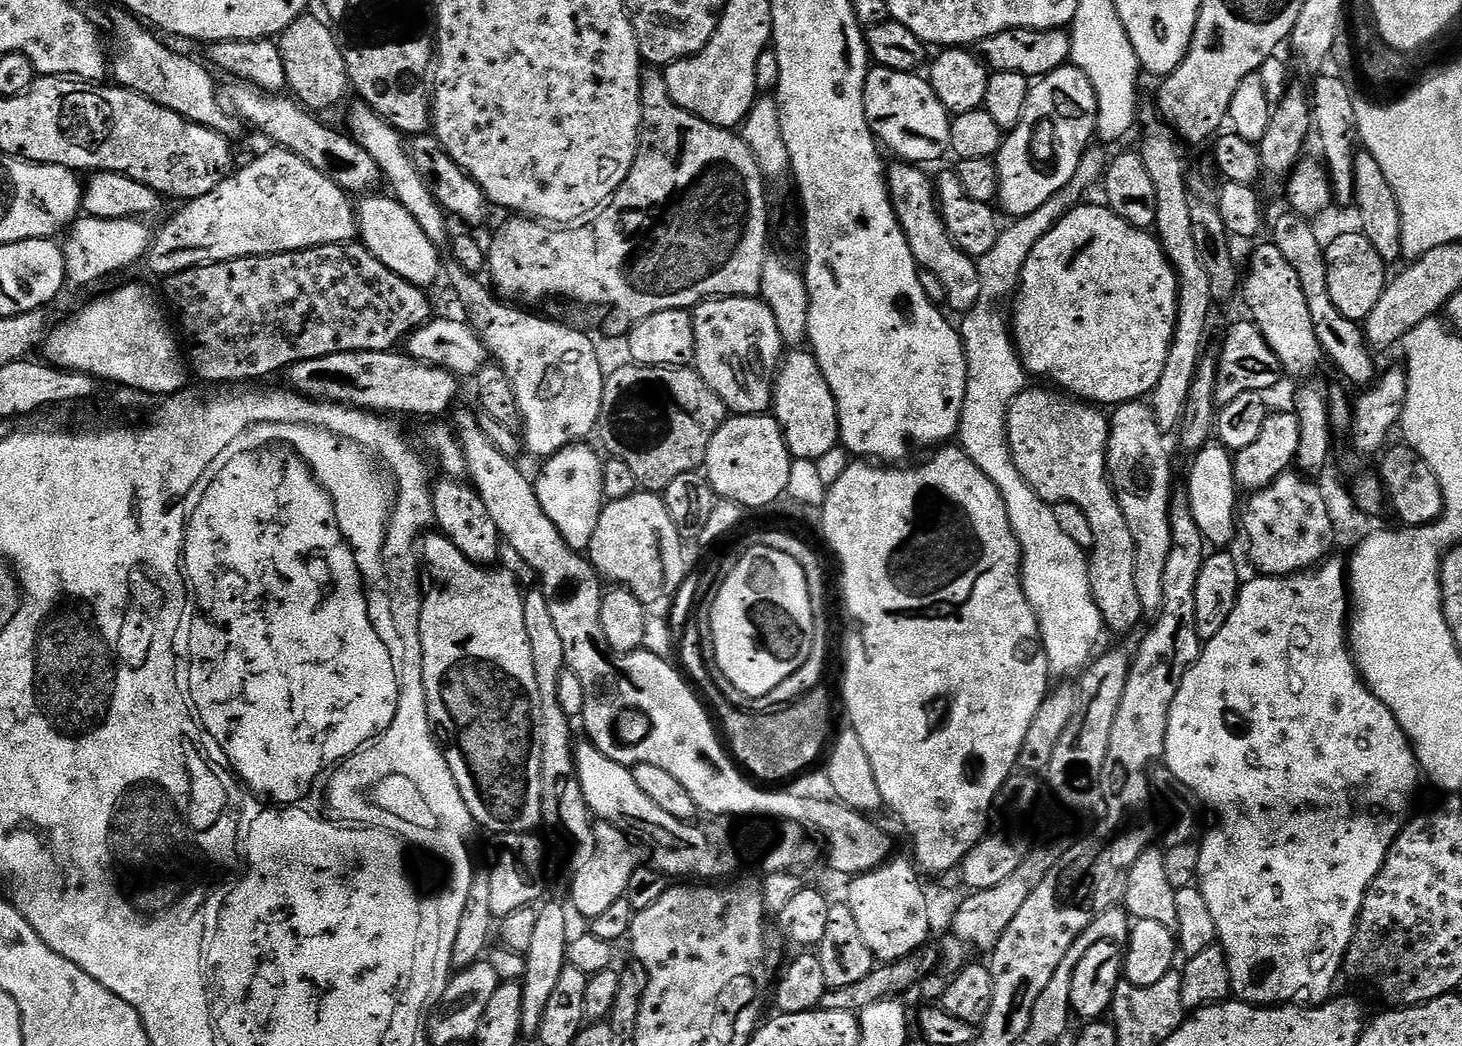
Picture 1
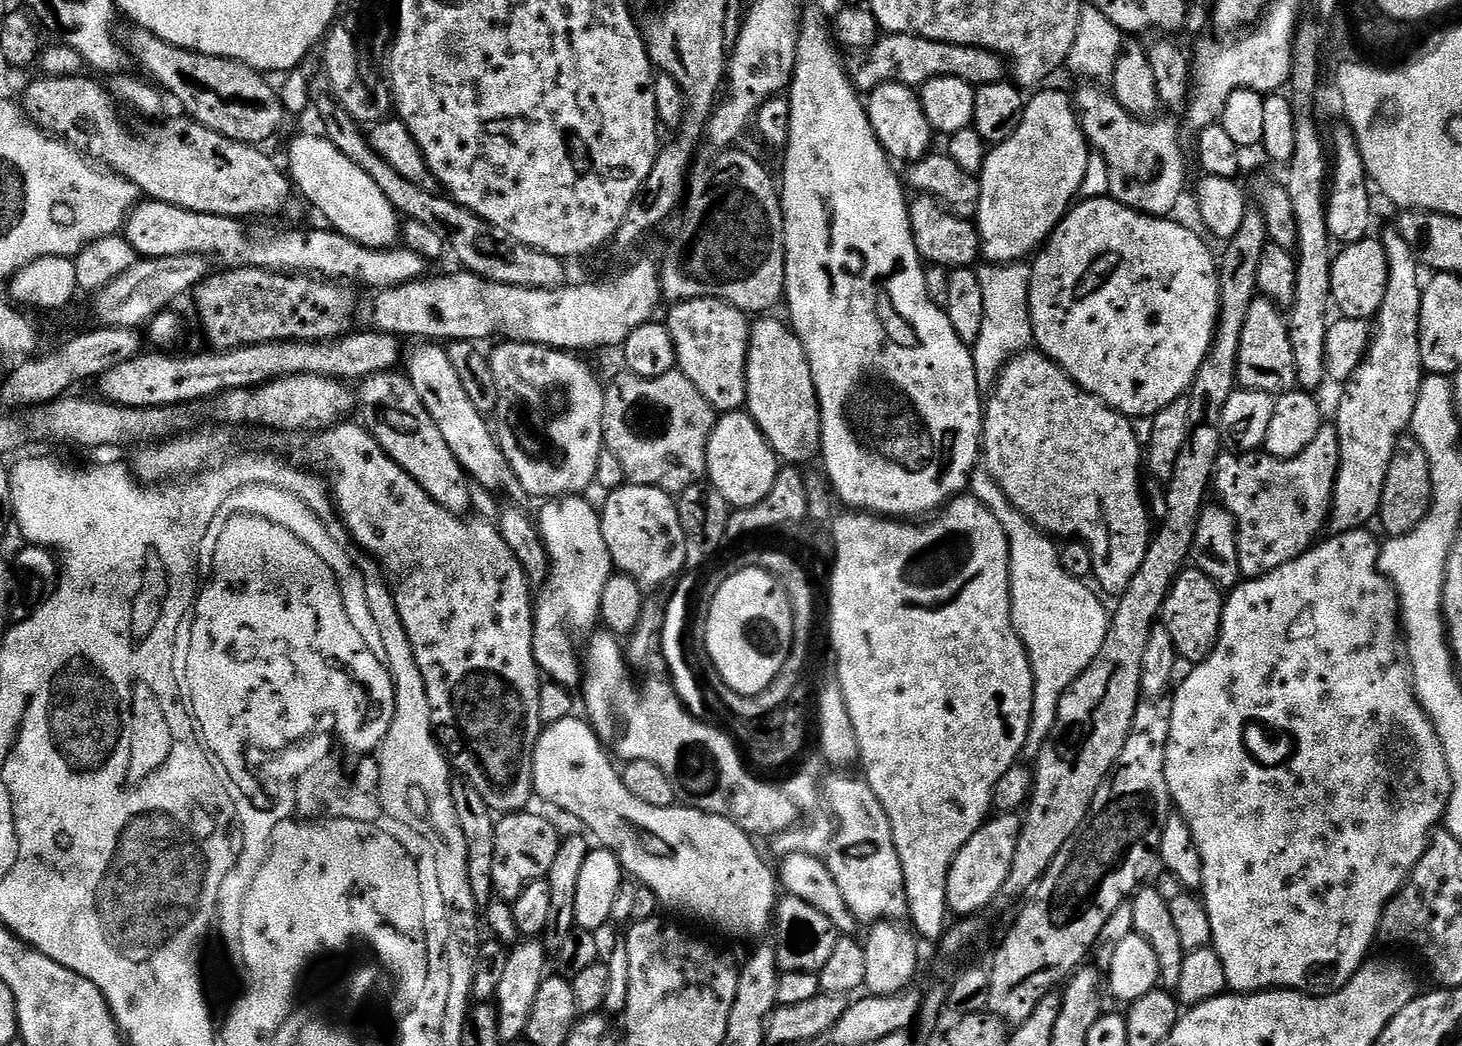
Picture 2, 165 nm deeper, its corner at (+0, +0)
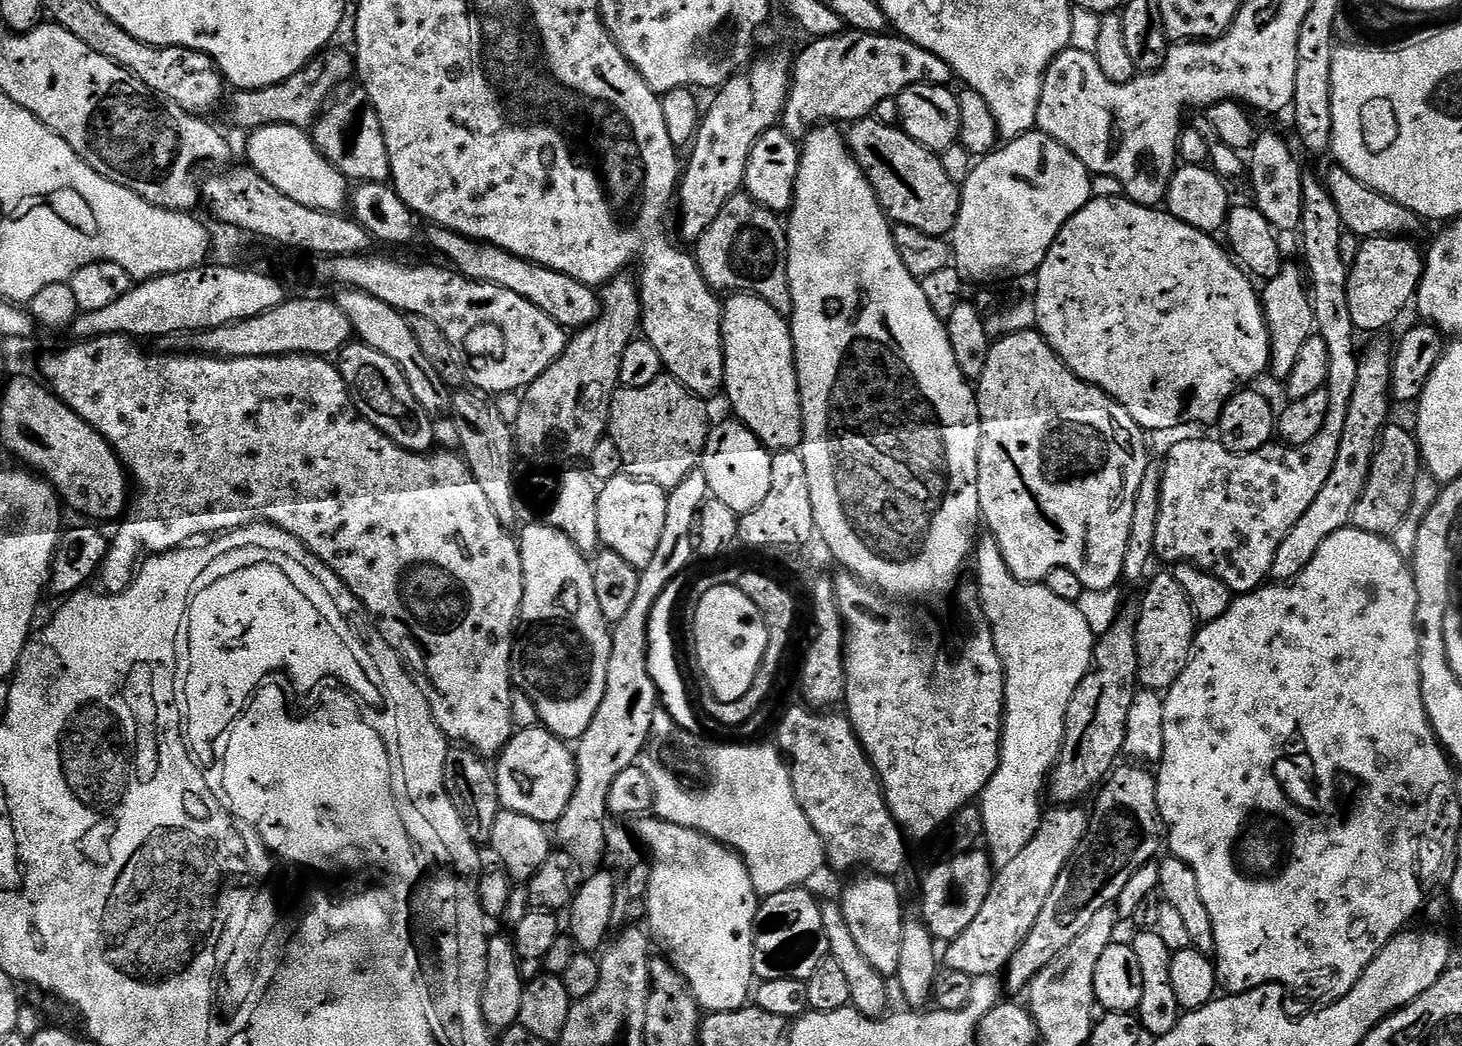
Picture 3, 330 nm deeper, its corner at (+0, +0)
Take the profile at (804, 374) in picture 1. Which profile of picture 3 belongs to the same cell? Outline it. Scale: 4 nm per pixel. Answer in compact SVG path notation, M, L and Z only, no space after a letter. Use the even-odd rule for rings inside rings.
M732 294L723 301L724 387L735 419L745 424L773 453L799 449L804 438L796 355L789 321L774 306L751 294Z

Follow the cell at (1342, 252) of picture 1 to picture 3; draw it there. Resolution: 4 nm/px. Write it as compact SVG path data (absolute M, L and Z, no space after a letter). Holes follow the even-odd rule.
M1370 236L1359 245L1357 257L1348 269L1348 297L1350 318L1354 318L1357 333L1380 332L1388 328L1404 312L1404 307L1413 303L1420 279L1424 277L1425 257L1412 245L1411 239L1402 236Z

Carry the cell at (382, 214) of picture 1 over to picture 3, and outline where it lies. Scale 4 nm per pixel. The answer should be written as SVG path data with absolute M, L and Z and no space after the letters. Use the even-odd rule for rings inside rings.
M271 124L257 128L248 140L247 163L255 168L270 186L278 186L282 194L310 206L314 210L339 212L349 203L350 181L322 155L311 135L305 129L295 128L293 124Z

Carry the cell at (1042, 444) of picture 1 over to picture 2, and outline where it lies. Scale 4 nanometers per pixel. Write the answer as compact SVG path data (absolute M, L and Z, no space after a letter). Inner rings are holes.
M1025 350L1013 356L1000 371L992 394L986 400L982 433L985 471L999 482L1012 506L1042 532L1068 536L1073 531L1078 535L1075 537L1091 550L1091 575L1100 583L1099 591L1119 598L1138 572L1150 539L1148 512L1140 497L1142 444L1138 442L1133 421L1079 388L1039 350Z

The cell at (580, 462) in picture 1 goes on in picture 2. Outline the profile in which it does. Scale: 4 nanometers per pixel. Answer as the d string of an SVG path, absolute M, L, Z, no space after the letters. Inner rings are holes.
M583 495L548 498L543 501L538 516L538 536L548 555L550 571L544 589L534 596L534 611L532 613L532 650L536 659L536 667L551 683L559 684L565 690L576 690L582 684L582 652L576 649L576 628L584 628L587 624L597 623L600 614L600 598L604 583L614 574L614 565L606 542L602 538L600 512L584 500Z

